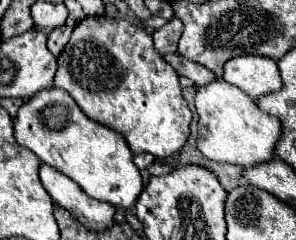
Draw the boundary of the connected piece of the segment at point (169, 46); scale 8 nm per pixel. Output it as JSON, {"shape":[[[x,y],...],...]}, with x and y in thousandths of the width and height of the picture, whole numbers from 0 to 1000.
{"shape":[[[588,71],[588,79],[574,79],[554,113],[541,113],[534,129],[520,129],[520,146],[514,146],[514,163],[520,163],[520,188],[527,188],[527,204],[554,229],[554,221],[595,221],[595,204],[601,204],[601,163],[608,163],[608,146],[615,146],[615,96]]]}

